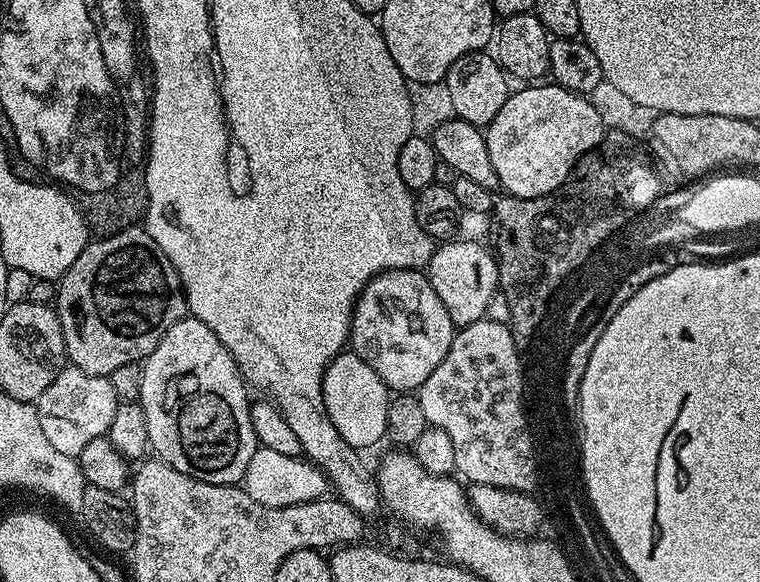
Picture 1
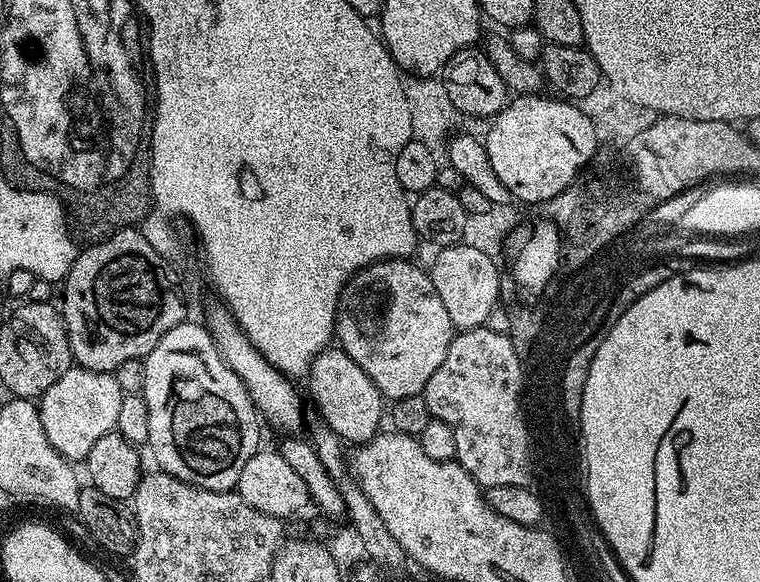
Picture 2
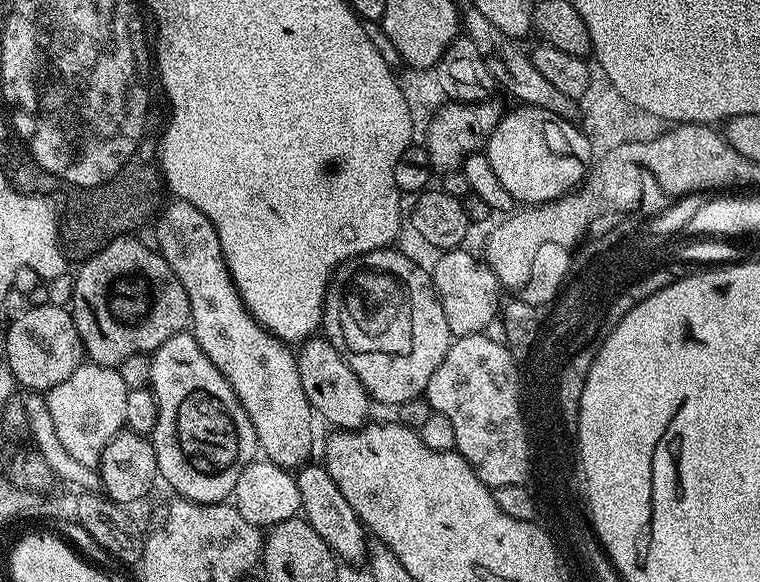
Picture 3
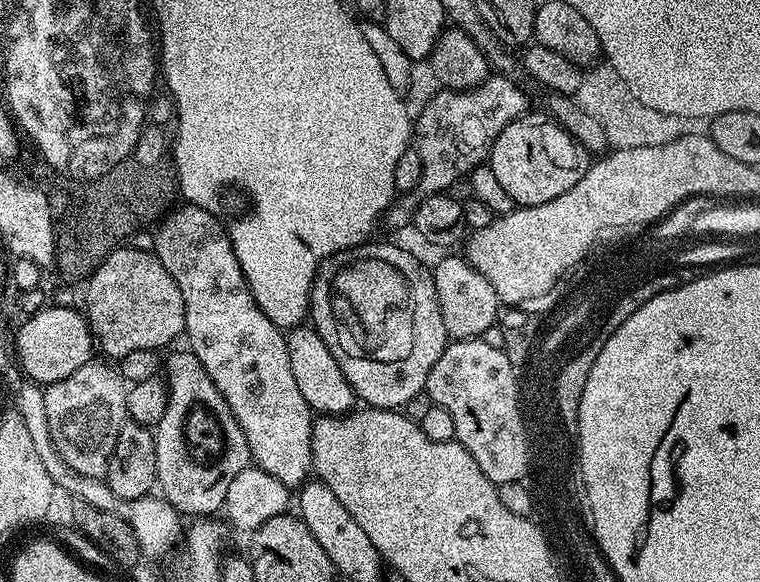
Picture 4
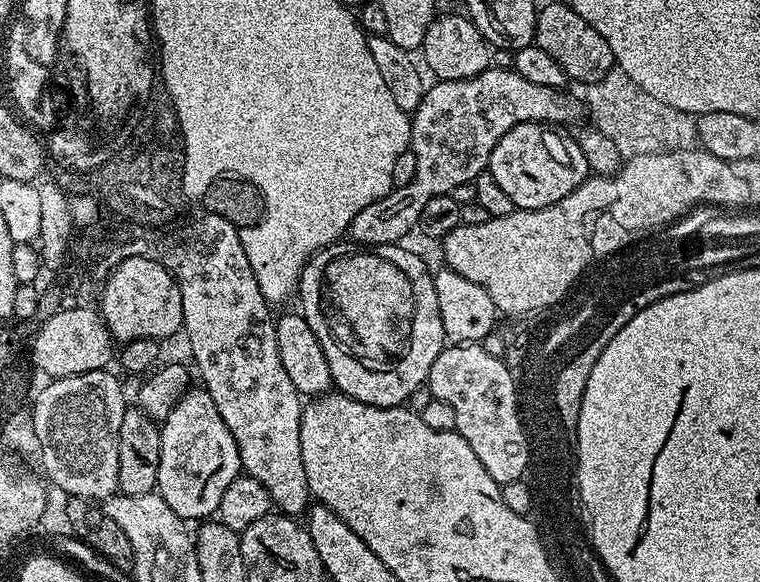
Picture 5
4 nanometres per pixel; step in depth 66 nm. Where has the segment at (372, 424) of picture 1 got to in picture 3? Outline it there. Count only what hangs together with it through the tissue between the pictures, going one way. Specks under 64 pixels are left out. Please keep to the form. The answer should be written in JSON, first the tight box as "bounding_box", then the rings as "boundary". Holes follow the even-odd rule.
{"bounding_box":[295,335,370,430],"boundary":[[[323,335],[309,336],[299,345],[295,353],[298,366],[298,378],[302,378],[302,390],[306,394],[308,404],[313,413],[320,416],[336,430],[351,430],[363,428],[368,416],[368,404],[370,397],[368,391],[362,386],[362,382],[346,366],[346,362],[340,357],[340,352]]]}

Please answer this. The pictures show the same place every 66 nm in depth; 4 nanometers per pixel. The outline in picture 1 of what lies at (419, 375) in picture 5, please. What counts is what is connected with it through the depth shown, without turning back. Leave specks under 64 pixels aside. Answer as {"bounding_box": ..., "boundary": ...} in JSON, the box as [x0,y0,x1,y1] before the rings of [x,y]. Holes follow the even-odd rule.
{"bounding_box":[350,268,454,394],"boundary":[[[399,268],[389,272],[380,272],[360,292],[352,305],[352,330],[350,348],[382,378],[388,389],[396,394],[408,394],[419,390],[422,382],[434,374],[438,362],[446,358],[446,350],[450,350],[450,342],[454,335],[454,325],[450,314],[446,314],[446,306],[442,306],[438,294],[434,294],[434,286],[430,286],[427,275],[415,268]]]}

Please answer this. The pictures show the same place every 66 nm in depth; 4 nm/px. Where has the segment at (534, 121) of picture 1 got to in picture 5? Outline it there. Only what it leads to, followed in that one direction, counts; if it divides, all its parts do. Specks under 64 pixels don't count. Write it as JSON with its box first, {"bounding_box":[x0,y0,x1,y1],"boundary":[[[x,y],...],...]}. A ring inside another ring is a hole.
{"bounding_box":[487,123,590,209],"boundary":[[[543,123],[535,124],[515,124],[503,138],[494,146],[494,150],[488,159],[487,171],[491,172],[494,182],[510,194],[510,202],[517,209],[521,208],[545,208],[570,194],[590,175],[586,158],[580,153],[579,149],[569,141],[564,141],[559,136],[557,129],[552,126],[545,126]]]}

